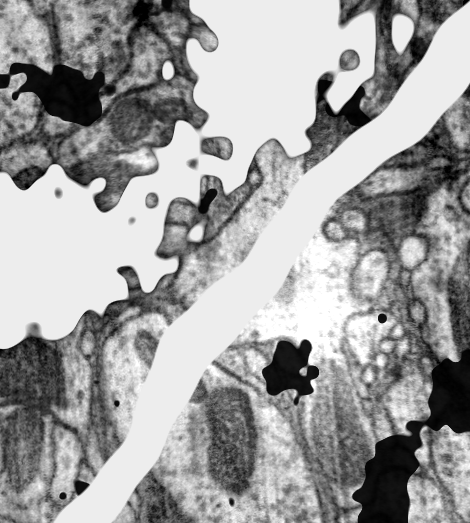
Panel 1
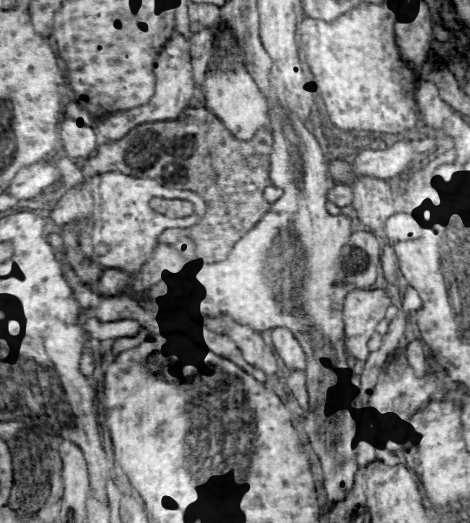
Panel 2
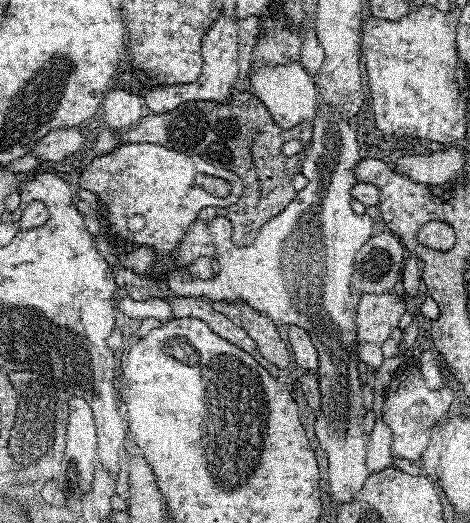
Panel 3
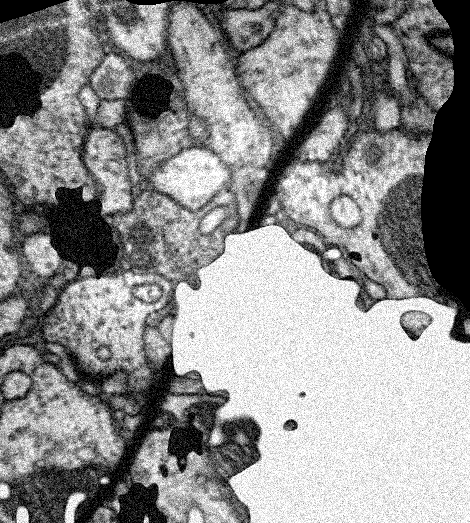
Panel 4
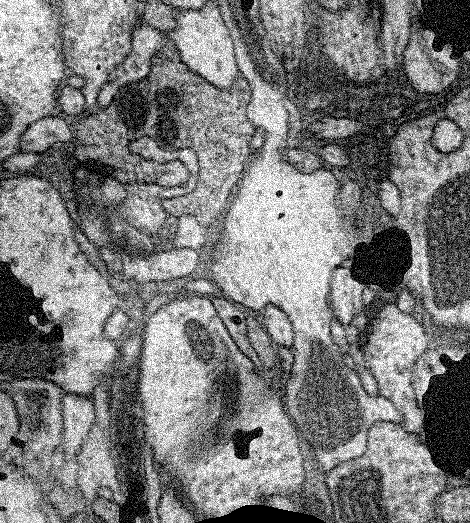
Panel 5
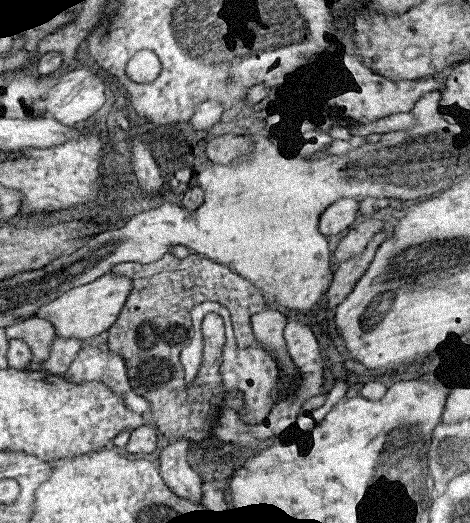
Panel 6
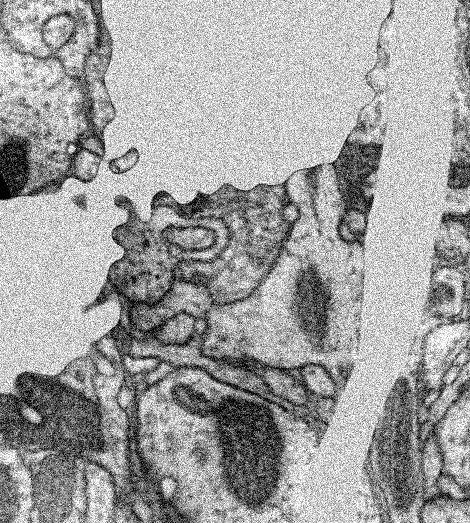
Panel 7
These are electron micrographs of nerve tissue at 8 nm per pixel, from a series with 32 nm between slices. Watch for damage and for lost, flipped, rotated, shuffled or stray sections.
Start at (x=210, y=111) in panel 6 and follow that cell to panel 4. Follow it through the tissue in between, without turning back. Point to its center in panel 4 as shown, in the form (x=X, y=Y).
(x=345, y=212)

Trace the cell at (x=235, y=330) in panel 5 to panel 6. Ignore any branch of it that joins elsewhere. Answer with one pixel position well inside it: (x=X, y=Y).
(x=351, y=271)

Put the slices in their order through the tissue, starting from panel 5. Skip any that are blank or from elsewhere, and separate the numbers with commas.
5, 6, 1, 7, 2, 3, 4

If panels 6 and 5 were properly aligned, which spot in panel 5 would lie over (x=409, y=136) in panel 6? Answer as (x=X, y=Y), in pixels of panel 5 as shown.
(x=355, y=393)

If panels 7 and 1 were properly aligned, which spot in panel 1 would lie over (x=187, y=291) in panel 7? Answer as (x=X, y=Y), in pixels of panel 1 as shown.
(x=170, y=232)

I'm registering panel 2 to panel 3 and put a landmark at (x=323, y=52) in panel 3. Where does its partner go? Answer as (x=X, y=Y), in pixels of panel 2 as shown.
(x=266, y=56)

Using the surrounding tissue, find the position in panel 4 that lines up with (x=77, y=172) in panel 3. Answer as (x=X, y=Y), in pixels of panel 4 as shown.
(x=40, y=331)

